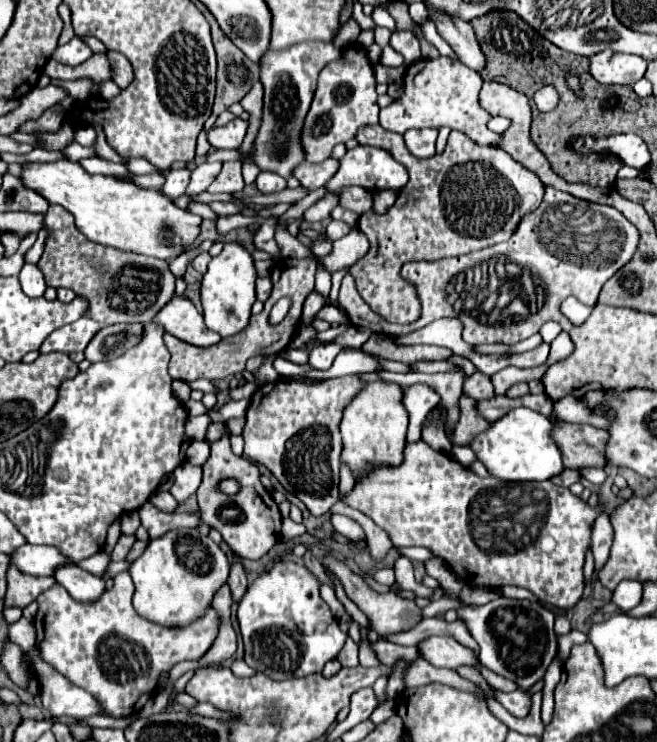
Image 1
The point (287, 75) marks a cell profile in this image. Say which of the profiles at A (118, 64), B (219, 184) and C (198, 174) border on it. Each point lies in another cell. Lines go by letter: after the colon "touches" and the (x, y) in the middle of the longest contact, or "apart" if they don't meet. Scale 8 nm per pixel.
A: apart
B: touches (233, 160)
C: touches (216, 160)

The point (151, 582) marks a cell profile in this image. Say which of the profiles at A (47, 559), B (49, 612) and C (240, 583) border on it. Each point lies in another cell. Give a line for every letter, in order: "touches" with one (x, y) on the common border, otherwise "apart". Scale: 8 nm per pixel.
A: apart
B: touches (155, 622)
C: touches (228, 573)

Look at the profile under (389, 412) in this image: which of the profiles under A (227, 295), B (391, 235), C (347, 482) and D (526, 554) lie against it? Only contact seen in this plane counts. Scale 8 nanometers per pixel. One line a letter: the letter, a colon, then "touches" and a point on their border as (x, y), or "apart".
A: apart
B: apart
C: touches (350, 468)
D: touches (385, 464)

